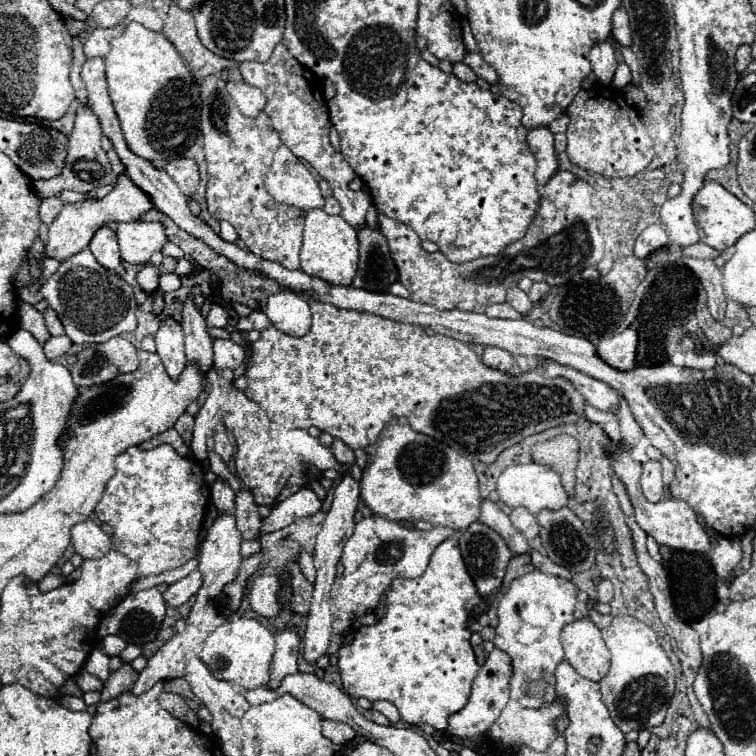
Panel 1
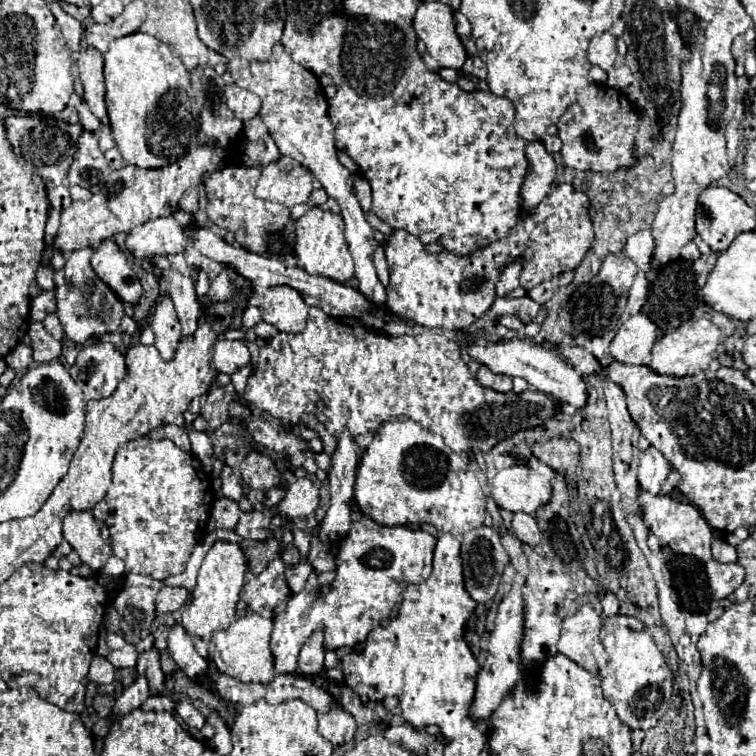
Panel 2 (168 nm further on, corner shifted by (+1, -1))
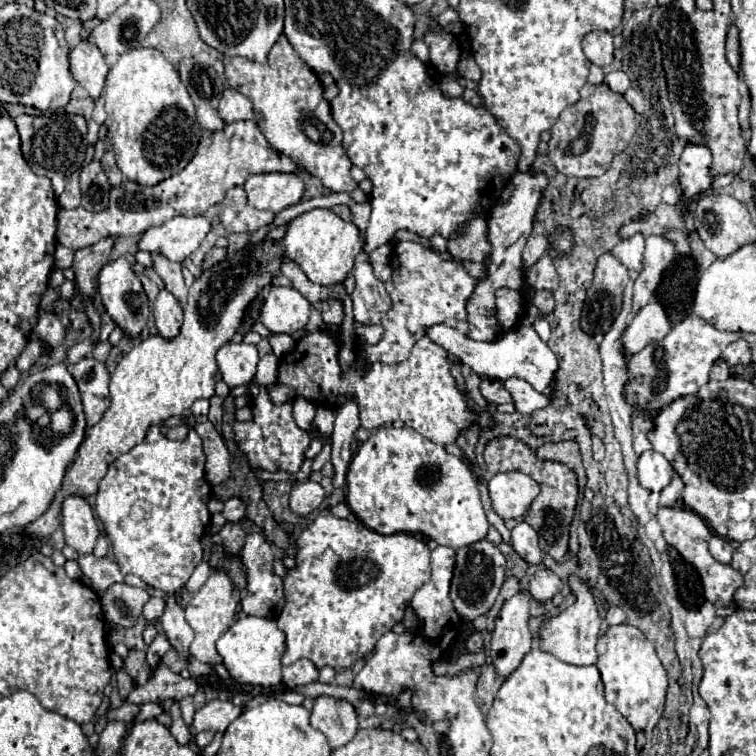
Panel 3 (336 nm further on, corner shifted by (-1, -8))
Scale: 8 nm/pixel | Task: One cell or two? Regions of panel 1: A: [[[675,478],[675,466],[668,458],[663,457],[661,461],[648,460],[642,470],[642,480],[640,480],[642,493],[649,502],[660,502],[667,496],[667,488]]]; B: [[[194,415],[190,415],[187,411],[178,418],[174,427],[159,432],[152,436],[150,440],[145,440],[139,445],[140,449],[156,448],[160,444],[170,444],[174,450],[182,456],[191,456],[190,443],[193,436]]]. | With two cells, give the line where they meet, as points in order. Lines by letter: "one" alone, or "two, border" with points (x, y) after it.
A: two, border (661, 461), (662, 483), (666, 488)
B: two, border (174, 427), (181, 437), (189, 445)

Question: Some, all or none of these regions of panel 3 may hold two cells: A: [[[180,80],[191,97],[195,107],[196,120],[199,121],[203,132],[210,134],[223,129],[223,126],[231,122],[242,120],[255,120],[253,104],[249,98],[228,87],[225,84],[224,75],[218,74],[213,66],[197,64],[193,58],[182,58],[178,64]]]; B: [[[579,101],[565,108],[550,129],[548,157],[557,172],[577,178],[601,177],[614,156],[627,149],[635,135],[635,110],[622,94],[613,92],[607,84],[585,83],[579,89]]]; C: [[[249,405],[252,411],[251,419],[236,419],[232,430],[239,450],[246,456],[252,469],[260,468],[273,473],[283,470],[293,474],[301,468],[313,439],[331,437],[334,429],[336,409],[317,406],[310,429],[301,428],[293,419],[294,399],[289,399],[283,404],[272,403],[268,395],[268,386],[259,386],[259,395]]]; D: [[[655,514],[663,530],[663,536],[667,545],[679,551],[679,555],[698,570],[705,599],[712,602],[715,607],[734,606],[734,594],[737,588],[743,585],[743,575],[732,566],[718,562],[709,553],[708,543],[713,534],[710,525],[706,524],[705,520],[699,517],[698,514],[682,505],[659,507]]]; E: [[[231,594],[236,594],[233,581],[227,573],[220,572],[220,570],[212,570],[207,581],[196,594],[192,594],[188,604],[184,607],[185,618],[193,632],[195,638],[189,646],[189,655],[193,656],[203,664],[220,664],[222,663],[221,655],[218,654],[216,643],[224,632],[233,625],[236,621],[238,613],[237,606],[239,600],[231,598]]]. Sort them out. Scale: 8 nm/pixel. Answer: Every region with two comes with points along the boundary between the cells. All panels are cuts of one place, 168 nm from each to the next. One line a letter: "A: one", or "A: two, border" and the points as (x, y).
A: two, border (225, 85), (218, 100), (216, 112), (226, 122)
B: one
C: one
D: one
E: one

